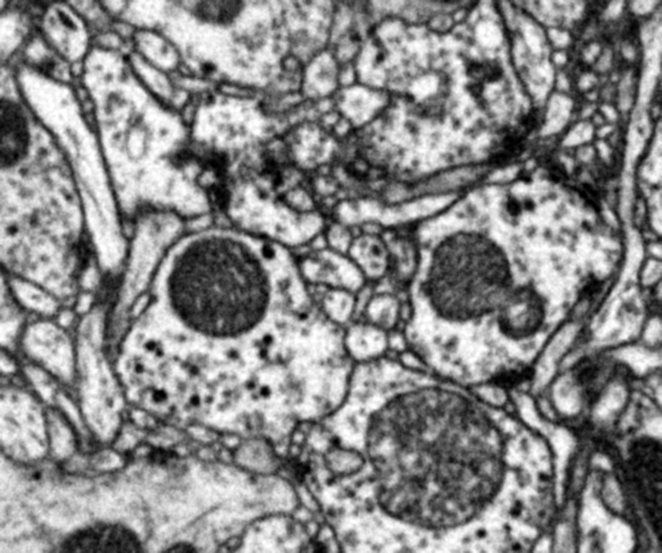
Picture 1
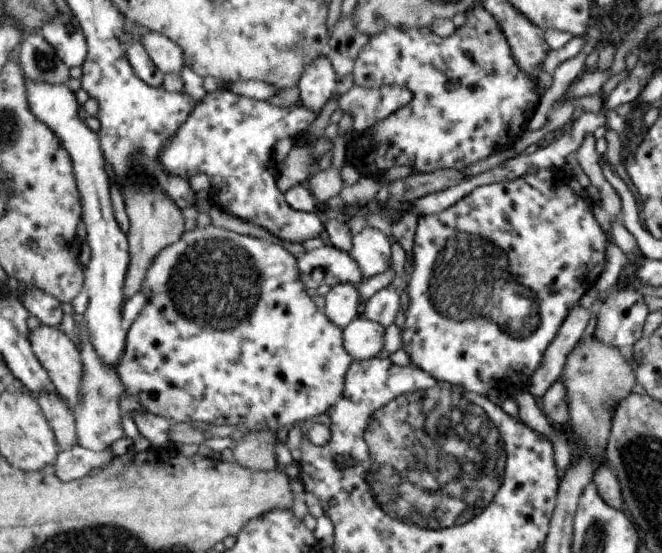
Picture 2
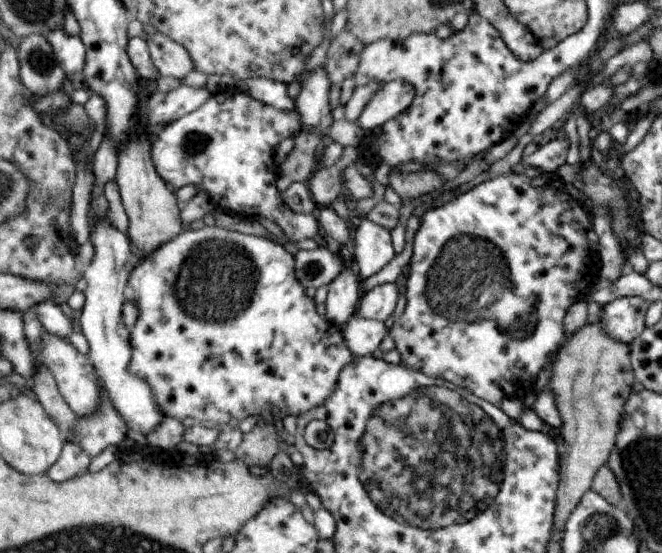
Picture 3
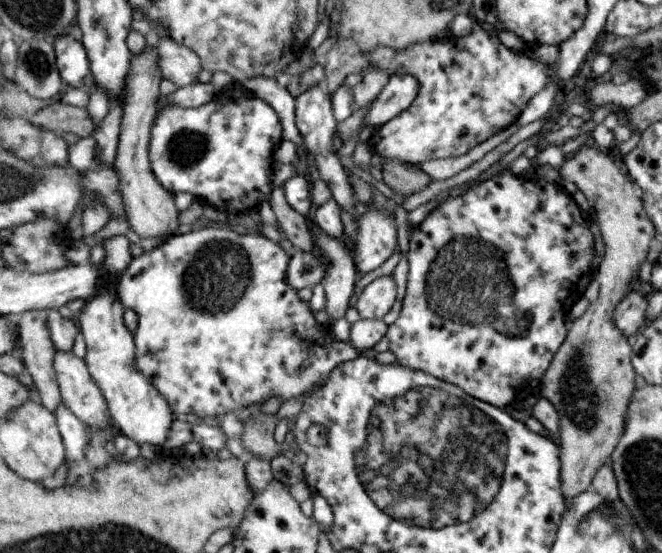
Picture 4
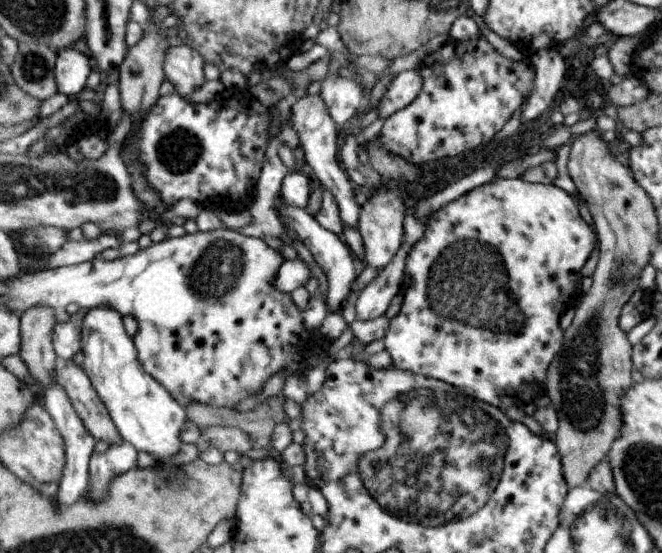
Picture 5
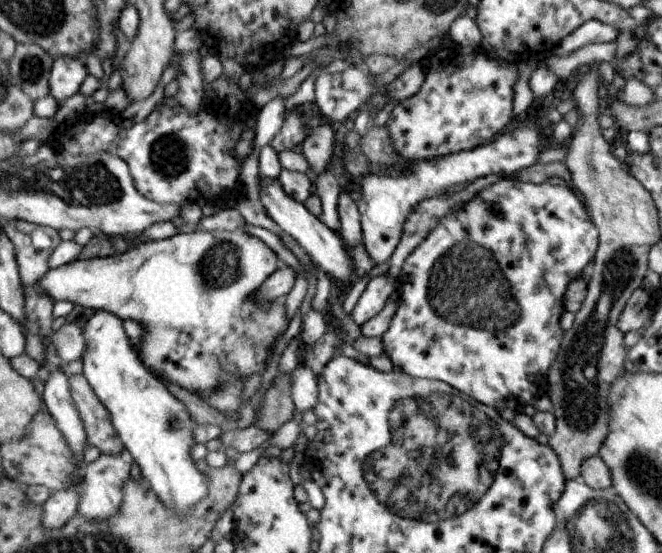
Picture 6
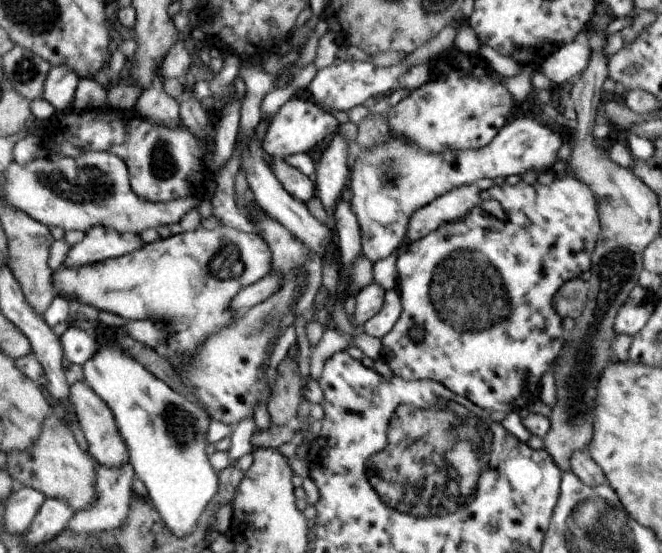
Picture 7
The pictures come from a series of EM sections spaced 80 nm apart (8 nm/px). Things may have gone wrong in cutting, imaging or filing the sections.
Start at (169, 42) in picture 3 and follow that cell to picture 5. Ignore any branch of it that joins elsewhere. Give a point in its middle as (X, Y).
(184, 66)

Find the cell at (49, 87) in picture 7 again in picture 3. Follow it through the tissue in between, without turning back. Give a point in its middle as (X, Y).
(72, 54)

